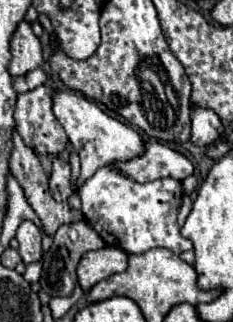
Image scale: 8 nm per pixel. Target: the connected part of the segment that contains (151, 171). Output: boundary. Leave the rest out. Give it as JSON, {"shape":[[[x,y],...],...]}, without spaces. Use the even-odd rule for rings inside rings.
{"shape":[[[150,142],[144,156],[138,156],[128,162],[114,164],[126,172],[128,178],[136,182],[150,182],[164,176],[184,180],[194,172],[194,164],[180,152],[172,150],[168,144]]]}

